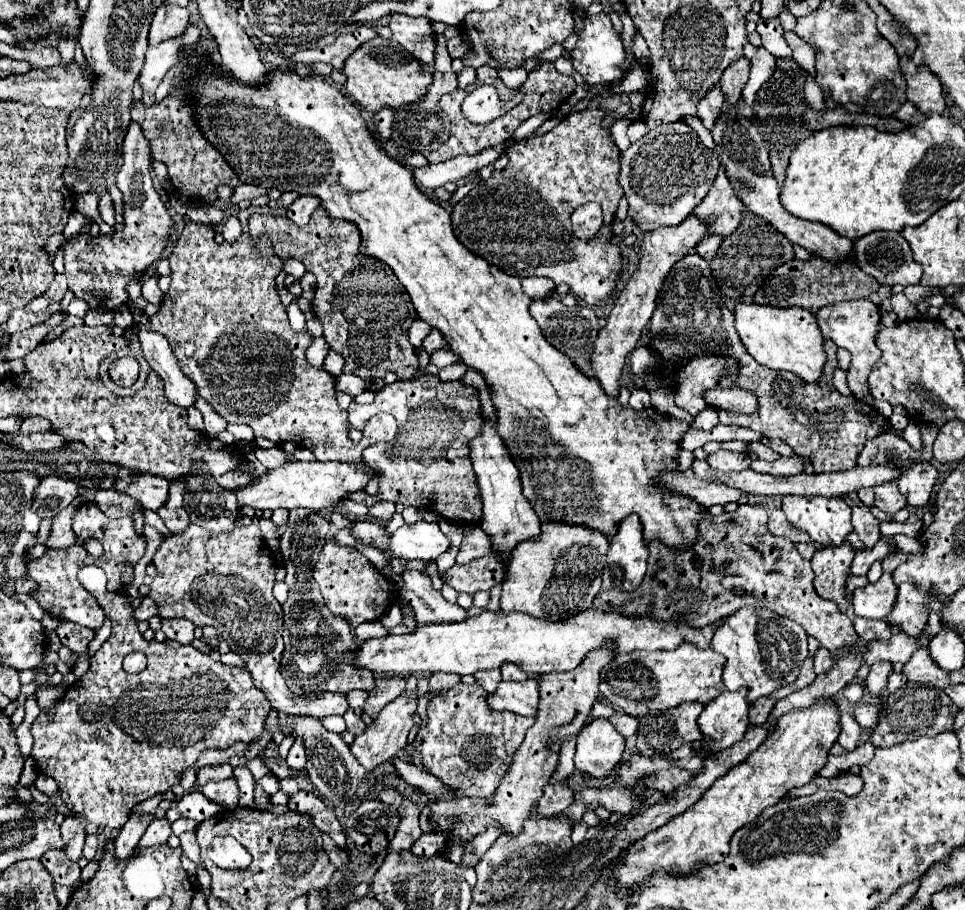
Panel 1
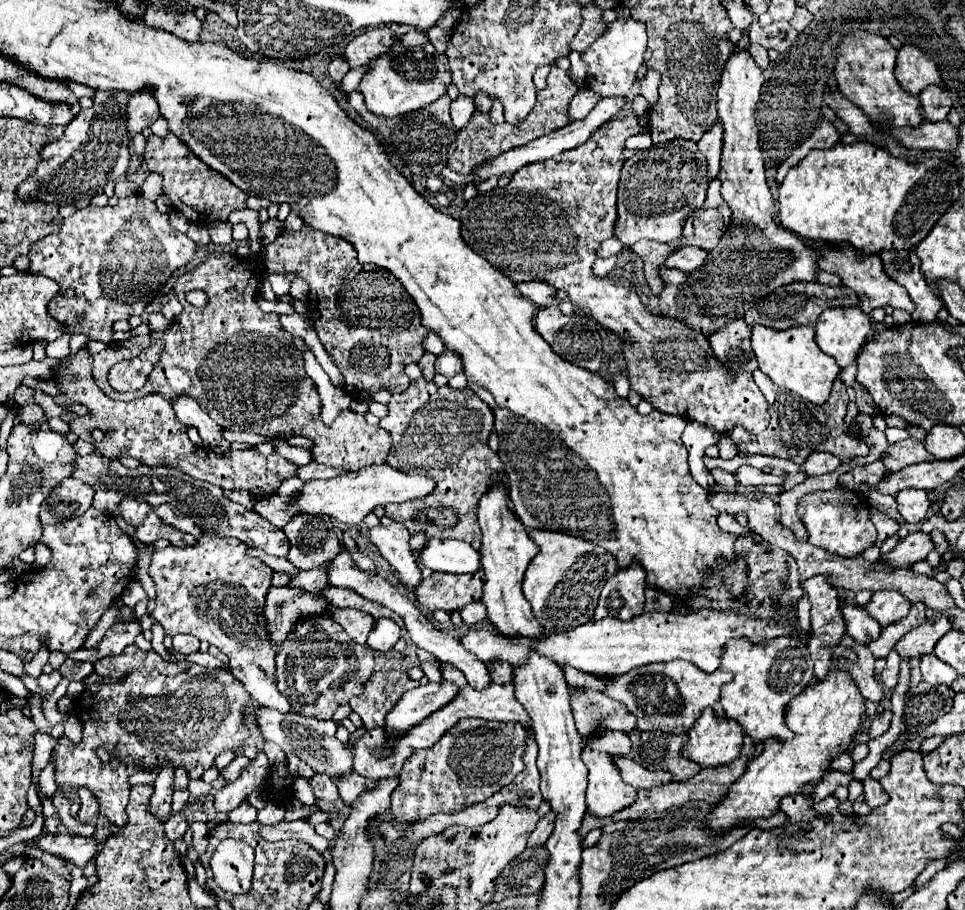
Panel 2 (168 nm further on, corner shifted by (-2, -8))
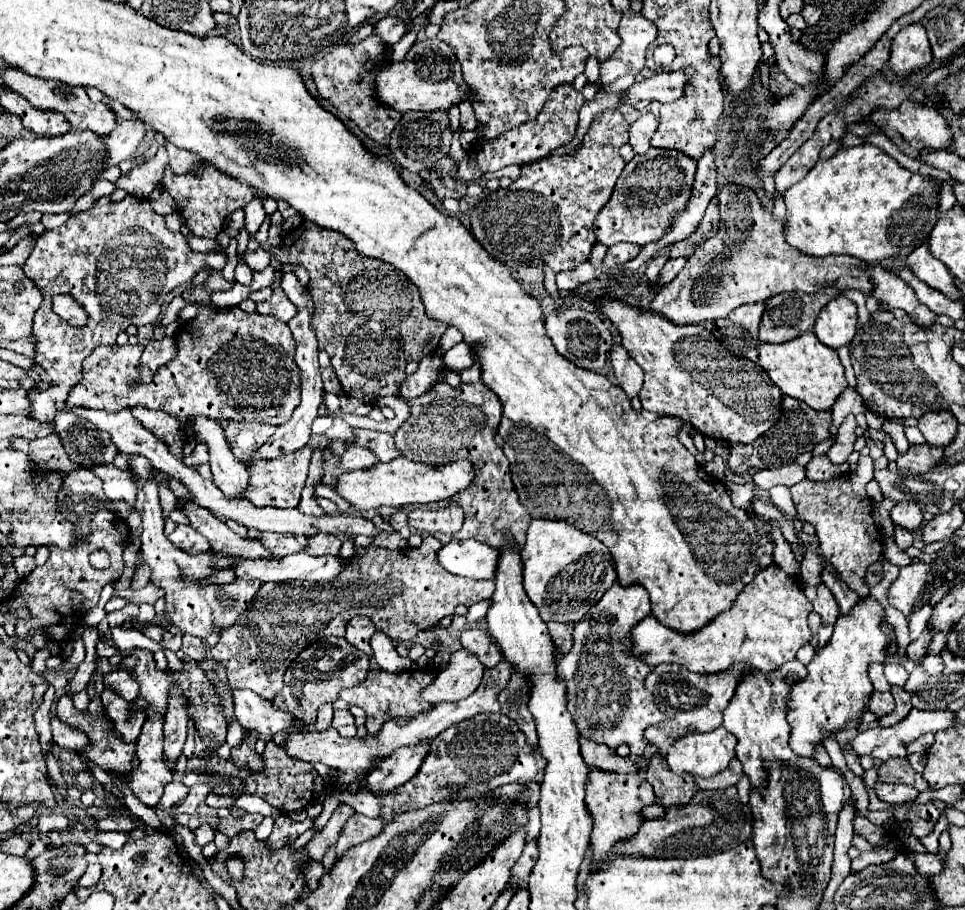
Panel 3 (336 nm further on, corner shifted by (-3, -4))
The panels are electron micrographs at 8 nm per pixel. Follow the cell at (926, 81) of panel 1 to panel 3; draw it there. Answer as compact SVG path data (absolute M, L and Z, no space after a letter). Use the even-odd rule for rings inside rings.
M918 22L904 26L892 42L892 54L888 60L890 70L898 76L910 76L930 62L932 50L924 26Z

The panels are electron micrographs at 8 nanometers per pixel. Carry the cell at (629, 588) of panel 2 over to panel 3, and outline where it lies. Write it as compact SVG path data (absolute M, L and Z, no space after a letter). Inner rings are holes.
M614 584L600 602L588 610L588 616L574 626L572 648L556 664L556 672L560 672L560 680L564 680L568 688L568 712L576 720L578 734L610 748L626 744L634 756L642 756L650 744L644 730L666 720L644 688L652 666L632 654L630 630L646 616L650 616L648 592L642 586L624 588ZM600 650L606 650L610 656L586 656L588 652L598 654Z

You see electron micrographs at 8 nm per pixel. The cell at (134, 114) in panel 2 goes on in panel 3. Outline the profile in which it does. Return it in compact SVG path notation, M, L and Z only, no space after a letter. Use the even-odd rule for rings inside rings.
M138 118L134 120L118 120L116 130L106 138L106 158L104 168L118 166L120 162L134 156L138 144L146 134L146 124Z

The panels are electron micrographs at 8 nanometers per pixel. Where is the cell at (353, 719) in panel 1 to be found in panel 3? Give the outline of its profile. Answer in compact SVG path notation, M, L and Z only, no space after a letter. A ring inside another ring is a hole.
M334 710L334 716L332 716L332 726L334 728L340 728L340 726L348 726L348 724L354 724L354 718L348 710Z

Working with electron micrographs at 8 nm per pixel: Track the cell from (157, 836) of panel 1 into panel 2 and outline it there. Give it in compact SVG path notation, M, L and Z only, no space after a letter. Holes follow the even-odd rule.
M177 814L177 816L171 816L163 826L165 826L165 834L169 836L169 840L177 840L177 838L183 838L187 830L187 820L183 814Z

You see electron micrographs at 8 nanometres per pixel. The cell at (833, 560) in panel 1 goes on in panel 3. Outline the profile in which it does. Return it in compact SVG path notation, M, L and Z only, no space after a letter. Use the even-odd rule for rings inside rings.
M824 584L818 586L818 596L812 602L812 606L814 606L814 612L818 612L822 616L822 626L818 630L818 638L820 638L820 646L824 646L832 636L832 628L840 616L840 608L838 608L832 592Z

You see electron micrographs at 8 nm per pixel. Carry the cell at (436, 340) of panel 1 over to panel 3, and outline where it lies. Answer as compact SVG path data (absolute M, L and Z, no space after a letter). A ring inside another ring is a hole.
M430 354L430 356L426 356L426 358L420 362L418 372L406 376L404 384L400 384L398 396L402 396L402 398L422 396L422 394L432 386L432 382L436 380L440 366L442 366L440 354Z

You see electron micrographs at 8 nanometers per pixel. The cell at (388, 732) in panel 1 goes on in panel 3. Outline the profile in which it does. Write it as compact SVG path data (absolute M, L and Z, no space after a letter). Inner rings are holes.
M466 648L456 650L448 666L436 674L436 680L424 688L422 698L426 702L456 702L468 698L482 682L484 664L476 654Z

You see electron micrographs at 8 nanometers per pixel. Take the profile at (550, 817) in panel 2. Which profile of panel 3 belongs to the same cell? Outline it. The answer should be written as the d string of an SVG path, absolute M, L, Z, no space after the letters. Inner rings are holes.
M534 840L534 842L526 844L522 856L520 856L520 858L516 860L516 864L512 866L512 878L510 878L510 882L508 882L510 888L514 888L516 882L524 882L524 880L528 878L532 866L534 866L534 862L536 862L536 856L538 856L538 850L536 850L536 840Z

